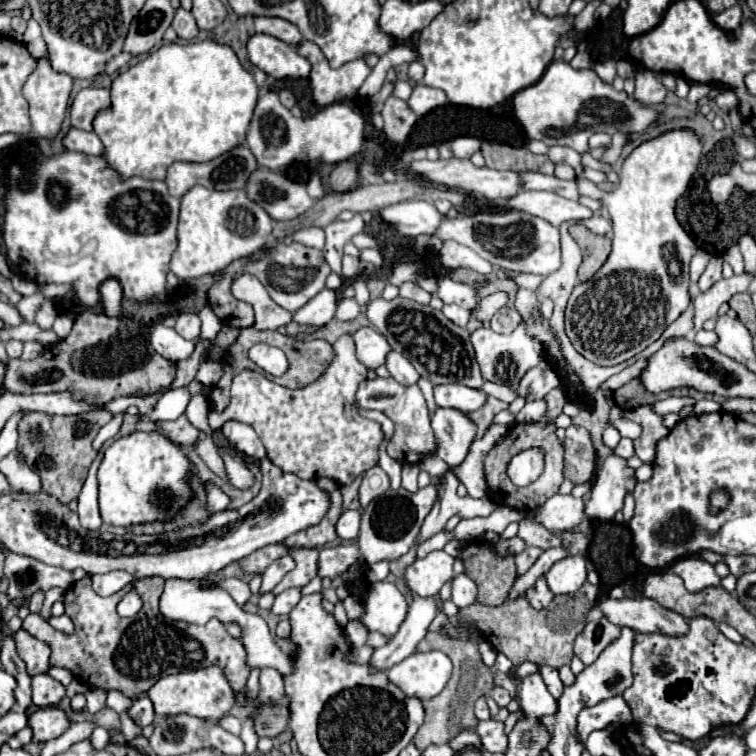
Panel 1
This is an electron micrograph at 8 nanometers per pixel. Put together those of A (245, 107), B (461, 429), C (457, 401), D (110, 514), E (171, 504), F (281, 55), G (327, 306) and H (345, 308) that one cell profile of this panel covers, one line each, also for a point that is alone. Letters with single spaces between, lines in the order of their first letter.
A
B
C
D E
F
G
H

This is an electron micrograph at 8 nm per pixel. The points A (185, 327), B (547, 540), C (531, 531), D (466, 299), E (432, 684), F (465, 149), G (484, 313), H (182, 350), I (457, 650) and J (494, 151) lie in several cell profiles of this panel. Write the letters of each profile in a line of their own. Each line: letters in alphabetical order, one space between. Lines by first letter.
A
B C
D
E
F
G
H
I
J

